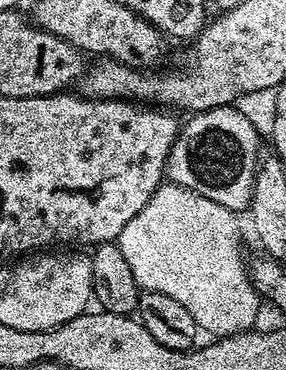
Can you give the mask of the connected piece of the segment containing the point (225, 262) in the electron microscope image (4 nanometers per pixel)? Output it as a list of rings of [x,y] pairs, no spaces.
[[[162,184],[154,196],[146,200],[146,208],[135,214],[126,228],[122,228],[118,239],[122,256],[126,256],[126,264],[130,264],[130,272],[134,272],[134,280],[138,280],[141,291],[163,292],[165,296],[178,300],[178,304],[183,304],[186,312],[194,316],[197,327],[216,338],[229,338],[231,334],[242,334],[253,329],[262,305],[246,258],[244,262],[240,226],[236,218],[233,211],[222,204],[214,204],[214,200],[206,200],[206,196],[198,196],[198,192],[190,192],[190,188]]]

